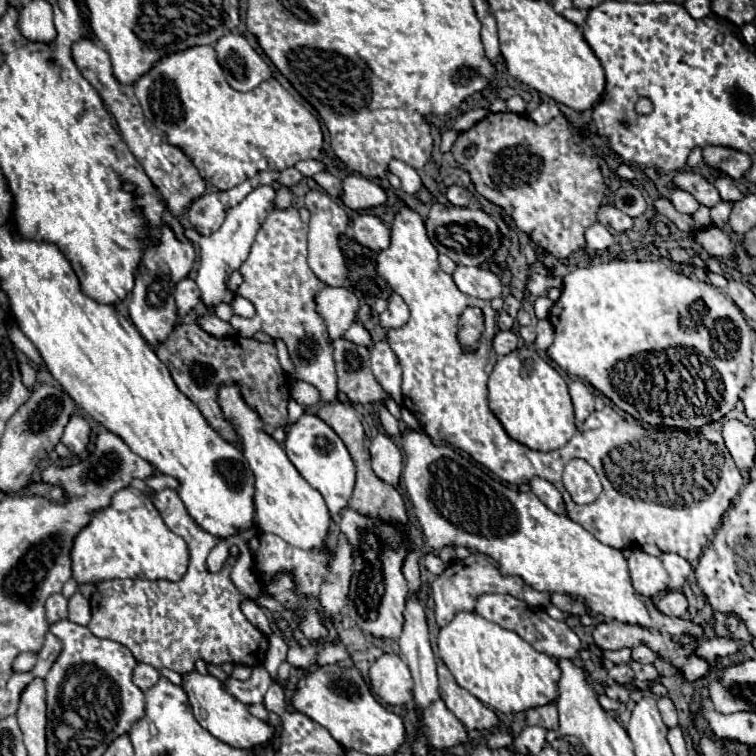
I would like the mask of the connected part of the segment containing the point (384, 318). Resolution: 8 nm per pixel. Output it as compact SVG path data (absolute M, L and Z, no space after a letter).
M390 293L388 297L388 307L386 311L380 315L380 325L384 329L396 329L402 327L410 317L408 305L404 303L404 299L398 293Z

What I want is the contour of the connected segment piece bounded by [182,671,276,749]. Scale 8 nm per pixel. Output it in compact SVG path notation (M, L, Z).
M194 671L194 673L184 675L182 687L184 687L184 691L190 697L196 721L206 731L210 731L216 739L228 743L230 747L238 747L238 749L254 749L258 745L264 747L264 745L268 745L272 741L274 731L276 731L274 725L270 725L270 723L266 723L266 721L256 719L254 715L250 715L248 705L240 703L236 697L230 697L222 689L222 683L216 677L212 677L212 675L200 675L198 671Z

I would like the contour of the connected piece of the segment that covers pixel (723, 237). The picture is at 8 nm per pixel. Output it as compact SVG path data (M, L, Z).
M710 225L710 227L702 229L702 231L694 231L694 239L714 257L732 255L732 245L730 245L728 235L716 225Z

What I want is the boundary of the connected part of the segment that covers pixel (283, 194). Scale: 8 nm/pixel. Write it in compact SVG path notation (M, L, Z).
M280 187L280 189L278 189L276 207L278 207L278 209L290 209L290 207L292 207L292 193L290 193L286 187Z

